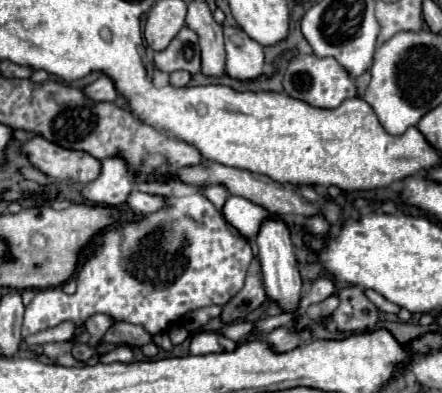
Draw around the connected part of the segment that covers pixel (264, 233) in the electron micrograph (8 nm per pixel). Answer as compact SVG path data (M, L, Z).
M266 221L256 237L256 243L260 247L260 265L264 273L264 287L266 295L282 305L284 311L290 311L298 305L300 301L300 289L302 289L302 279L296 269L296 255L294 255L294 245L292 245L292 235L290 229L286 227L284 221Z

